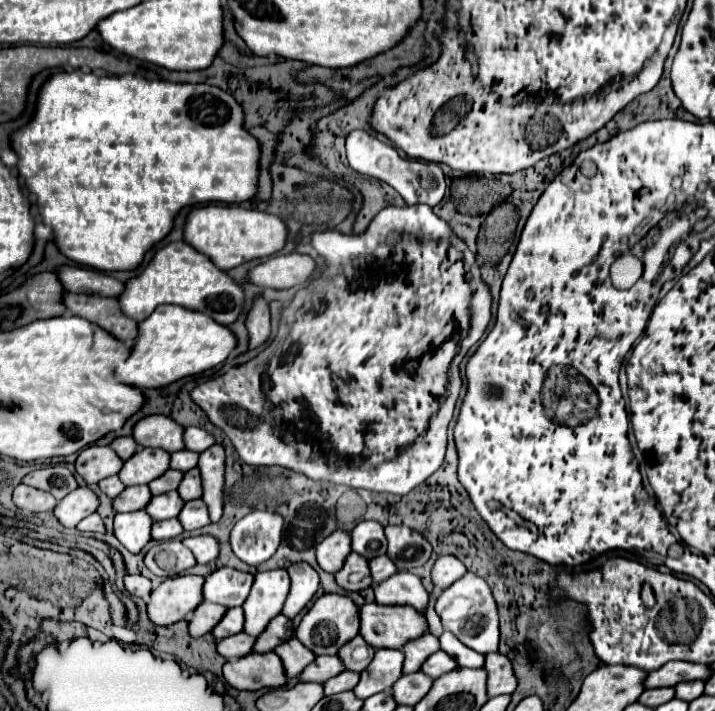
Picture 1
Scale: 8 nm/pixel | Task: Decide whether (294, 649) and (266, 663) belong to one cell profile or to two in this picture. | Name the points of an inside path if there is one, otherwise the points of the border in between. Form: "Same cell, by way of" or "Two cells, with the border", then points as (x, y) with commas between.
Two cells, with the border (274, 651), (280, 657), (280, 660), (283, 662), (283, 669), (288, 679)

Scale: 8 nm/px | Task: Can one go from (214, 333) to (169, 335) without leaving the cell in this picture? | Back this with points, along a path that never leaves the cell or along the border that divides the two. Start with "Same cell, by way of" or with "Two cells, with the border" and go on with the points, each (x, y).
Same cell, by way of (164, 342), (166, 333)

